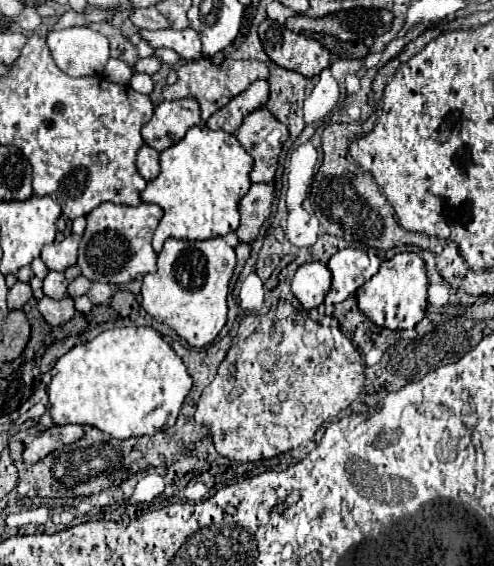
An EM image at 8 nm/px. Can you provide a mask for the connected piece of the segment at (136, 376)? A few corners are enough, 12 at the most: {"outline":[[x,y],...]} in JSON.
{"outline":[[149,326],[57,360],[53,424],[171,428],[191,390]]}

